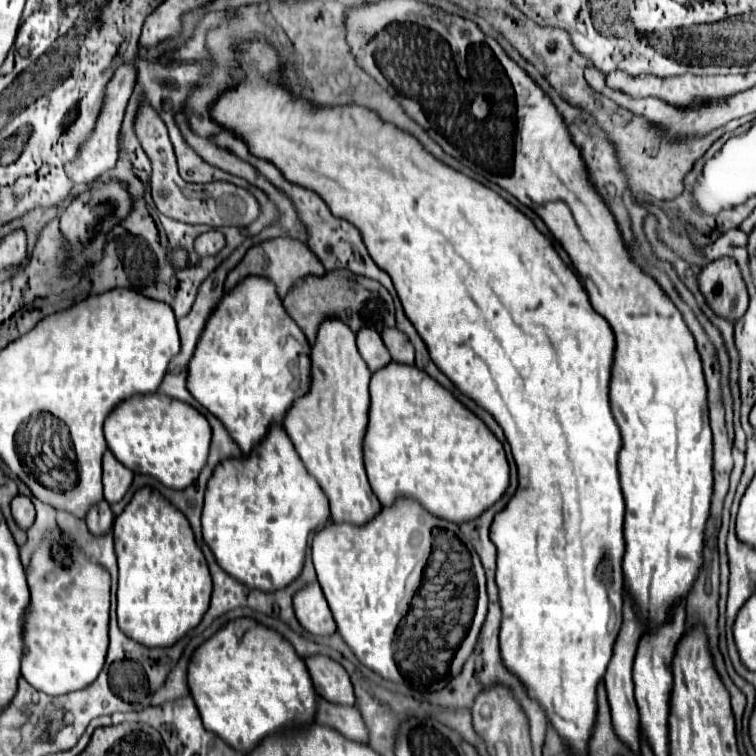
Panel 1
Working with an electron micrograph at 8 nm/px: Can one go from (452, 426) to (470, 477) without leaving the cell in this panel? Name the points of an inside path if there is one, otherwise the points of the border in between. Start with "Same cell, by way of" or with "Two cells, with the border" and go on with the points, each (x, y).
Same cell, by way of (446, 450), (443, 466), (459, 476)

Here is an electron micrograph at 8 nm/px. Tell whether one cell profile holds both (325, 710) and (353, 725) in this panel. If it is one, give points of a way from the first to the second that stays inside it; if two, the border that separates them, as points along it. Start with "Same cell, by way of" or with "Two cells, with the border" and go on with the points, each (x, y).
Same cell, by way of (350, 719)

